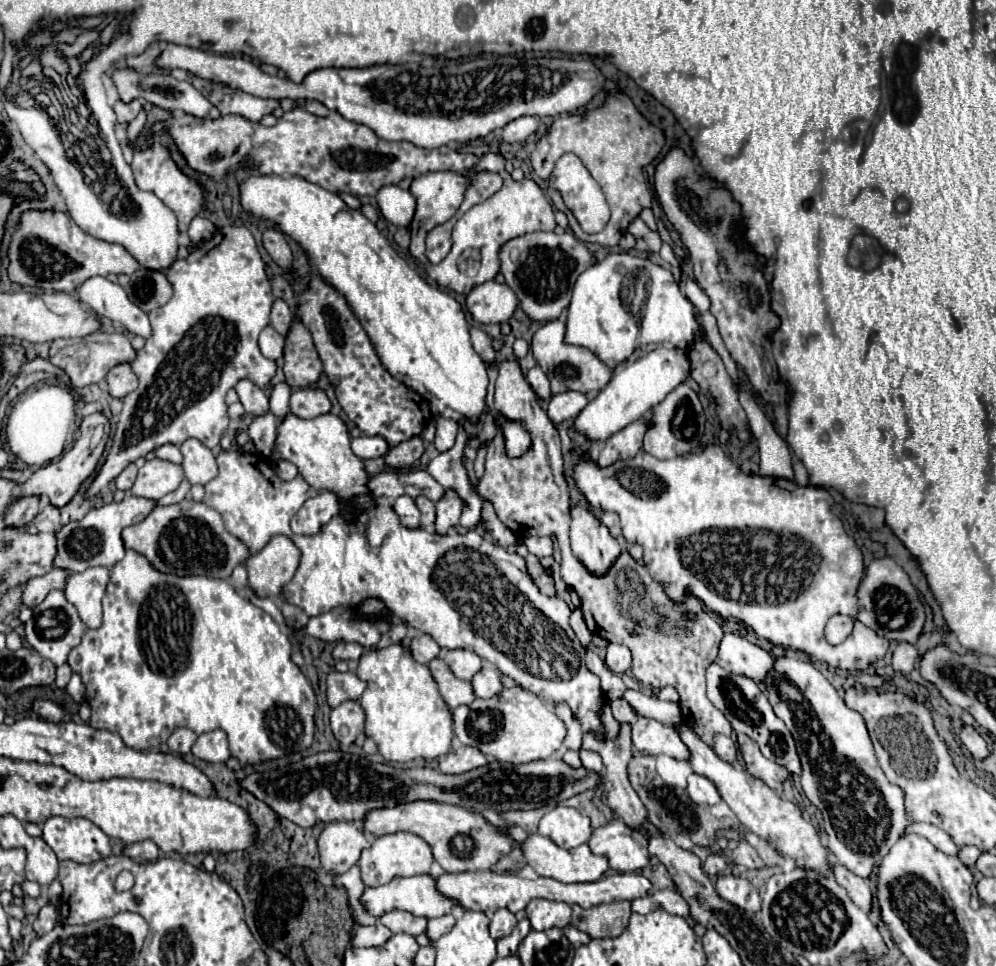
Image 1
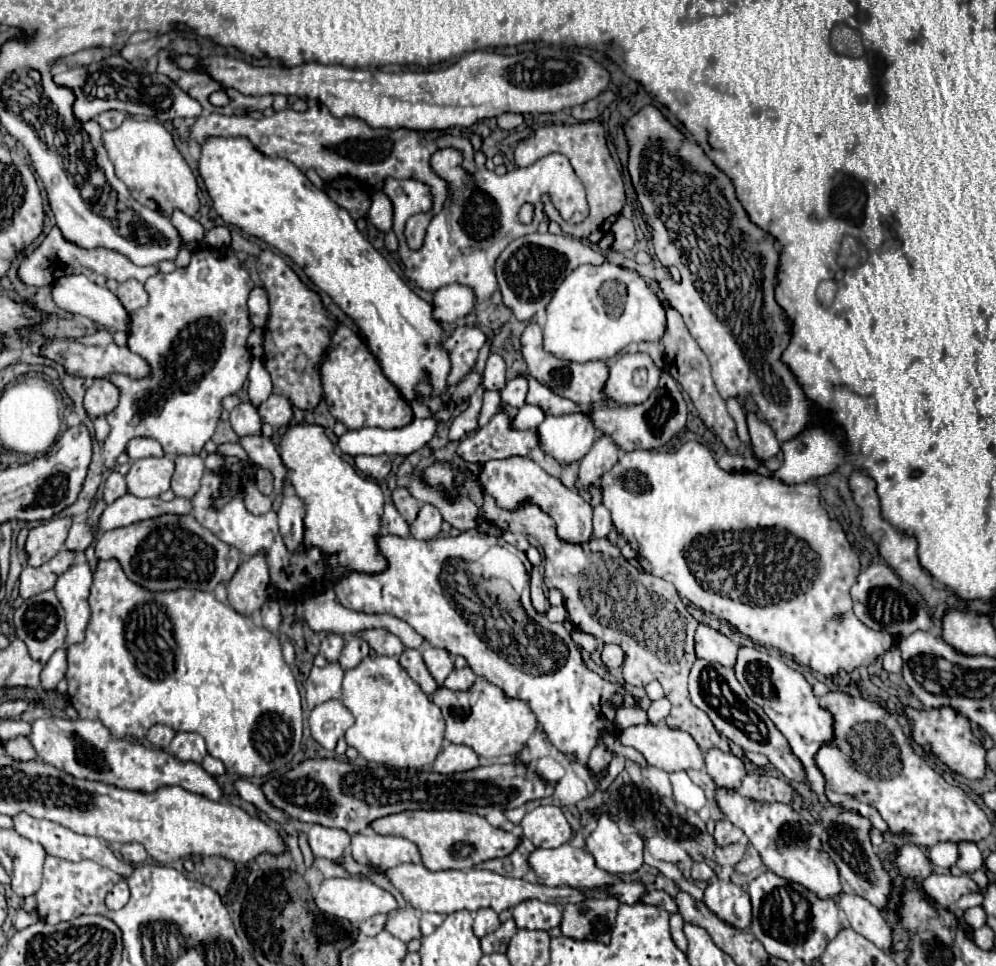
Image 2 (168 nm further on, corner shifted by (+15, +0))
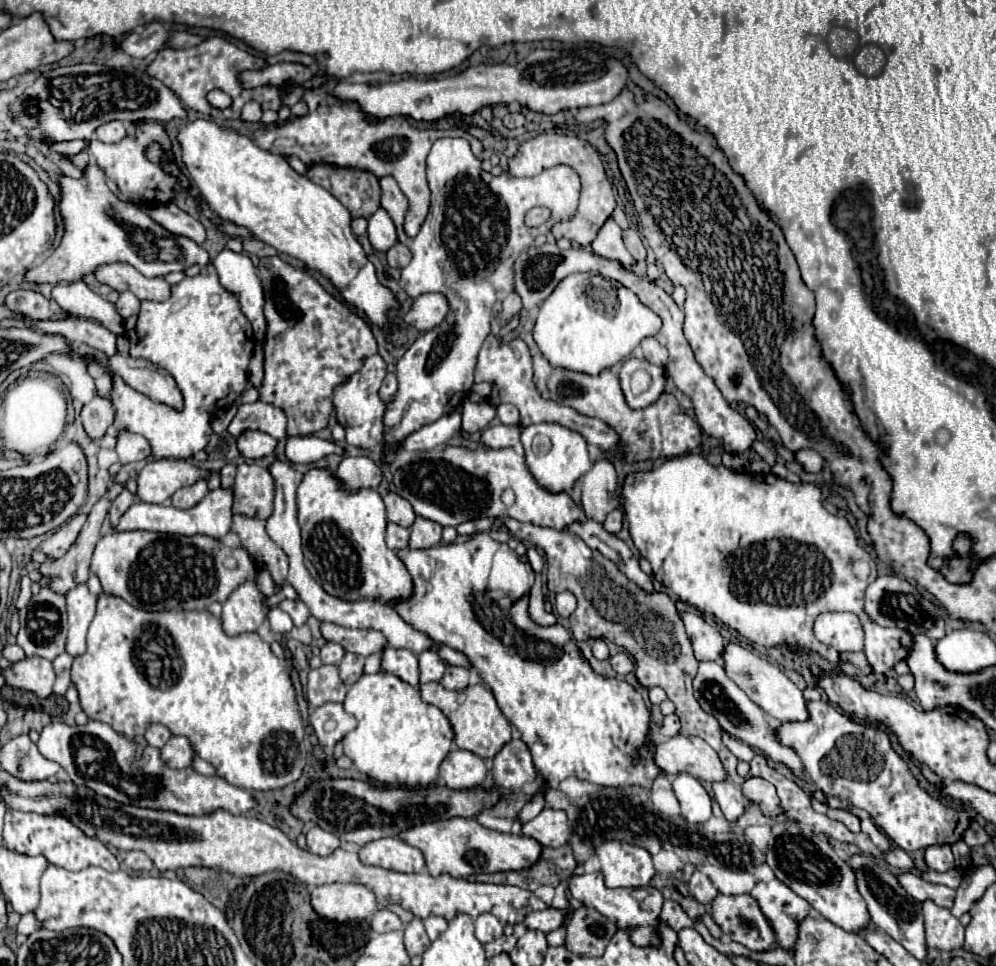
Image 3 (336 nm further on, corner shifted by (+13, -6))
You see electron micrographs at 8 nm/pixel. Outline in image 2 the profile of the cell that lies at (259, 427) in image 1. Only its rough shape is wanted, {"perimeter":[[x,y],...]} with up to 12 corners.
{"perimeter":[[261,434],[241,436],[249,460],[275,476],[273,510],[283,498],[285,466],[271,440]]}

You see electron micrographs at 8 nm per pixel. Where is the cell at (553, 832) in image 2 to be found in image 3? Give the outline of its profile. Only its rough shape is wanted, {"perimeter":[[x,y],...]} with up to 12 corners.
{"perimeter":[[543,808],[523,824],[523,834],[543,846],[569,840],[567,814]]}

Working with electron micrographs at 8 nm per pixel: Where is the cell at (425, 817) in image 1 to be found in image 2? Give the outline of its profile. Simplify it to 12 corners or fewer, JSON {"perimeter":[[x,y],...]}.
{"perimeter":[[413,810],[369,824],[417,844],[429,870],[507,856],[519,836],[483,816]]}

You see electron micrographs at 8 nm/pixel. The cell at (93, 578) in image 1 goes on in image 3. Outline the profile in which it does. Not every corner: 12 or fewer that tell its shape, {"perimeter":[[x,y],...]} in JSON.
{"perimeter":[[85,584],[67,594],[67,652],[85,652],[97,598]]}

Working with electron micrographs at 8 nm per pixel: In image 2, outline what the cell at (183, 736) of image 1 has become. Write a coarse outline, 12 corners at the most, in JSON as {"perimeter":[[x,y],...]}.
{"perimeter":[[155,724],[147,732],[153,746],[169,748],[175,732],[171,726]]}

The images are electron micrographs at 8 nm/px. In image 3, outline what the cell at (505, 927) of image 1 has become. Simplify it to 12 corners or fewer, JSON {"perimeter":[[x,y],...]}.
{"perimeter":[[493,914],[475,920],[481,944],[503,936],[503,924]]}

